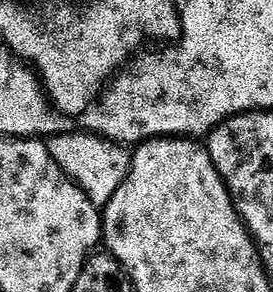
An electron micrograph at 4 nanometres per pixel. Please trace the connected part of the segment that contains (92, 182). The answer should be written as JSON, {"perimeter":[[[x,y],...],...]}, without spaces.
{"perimeter":[[[57,133],[46,142],[46,146],[59,170],[75,182],[96,207],[105,207],[109,199],[117,195],[117,187],[125,183],[131,166],[131,153],[124,146],[108,141],[106,137],[96,137],[94,133]]]}

